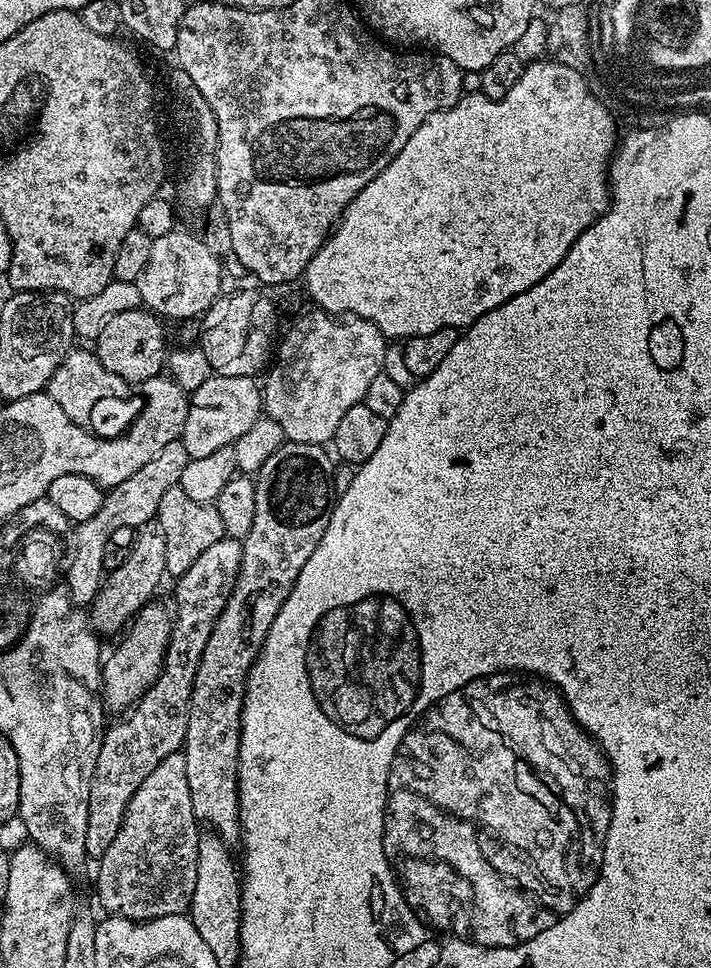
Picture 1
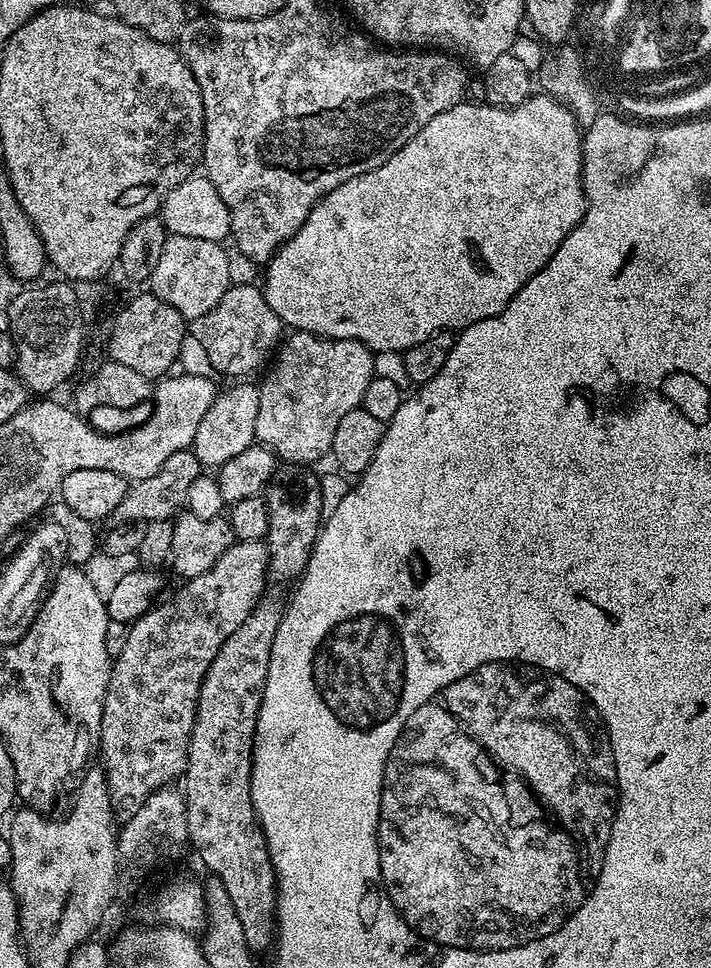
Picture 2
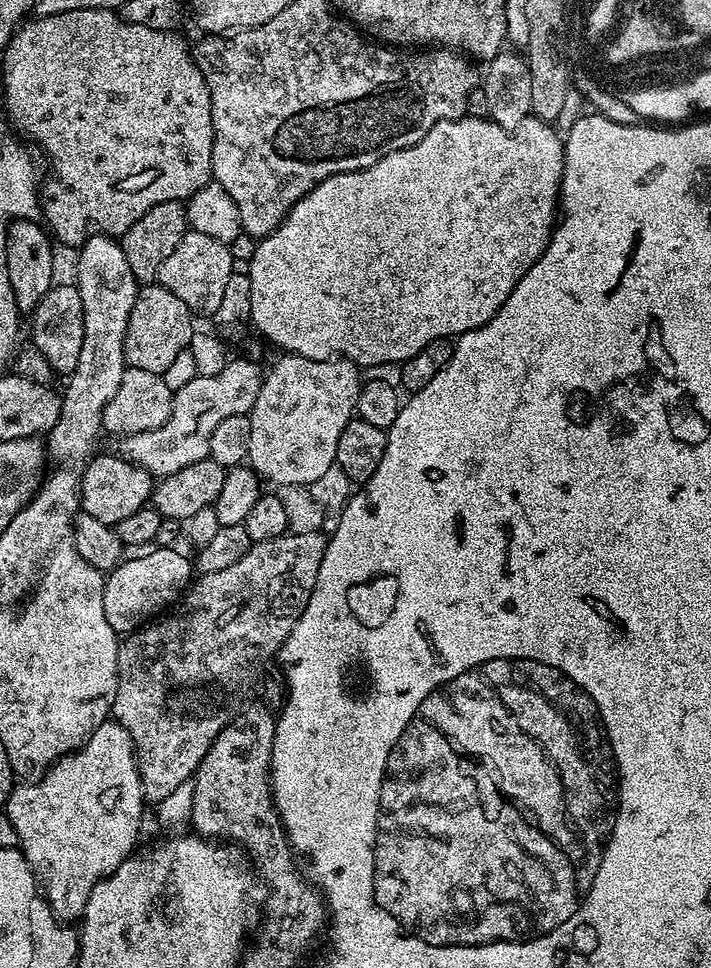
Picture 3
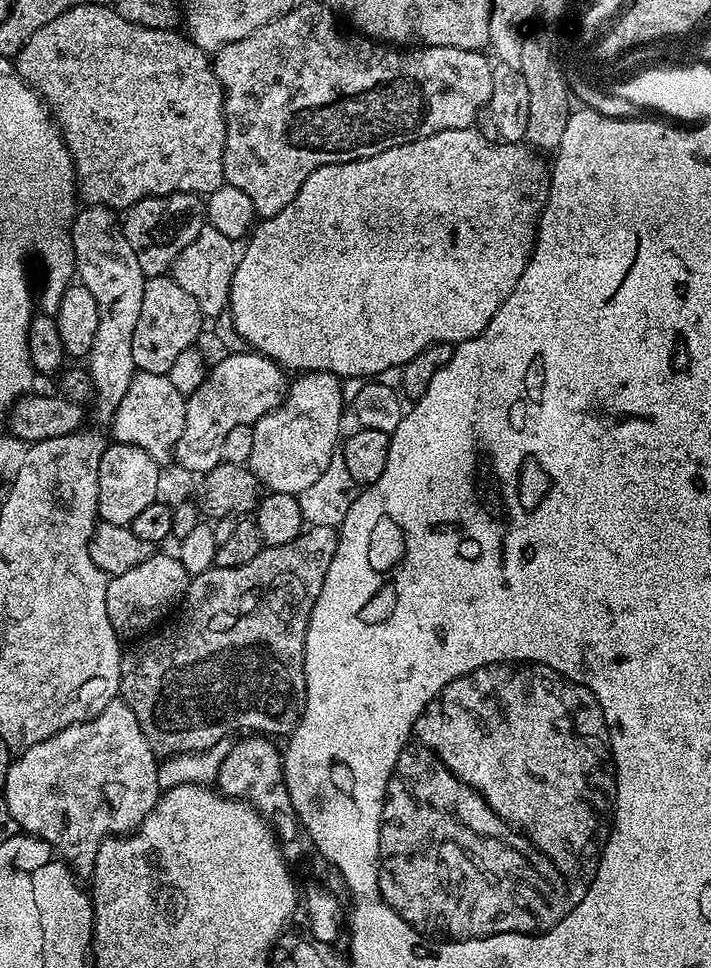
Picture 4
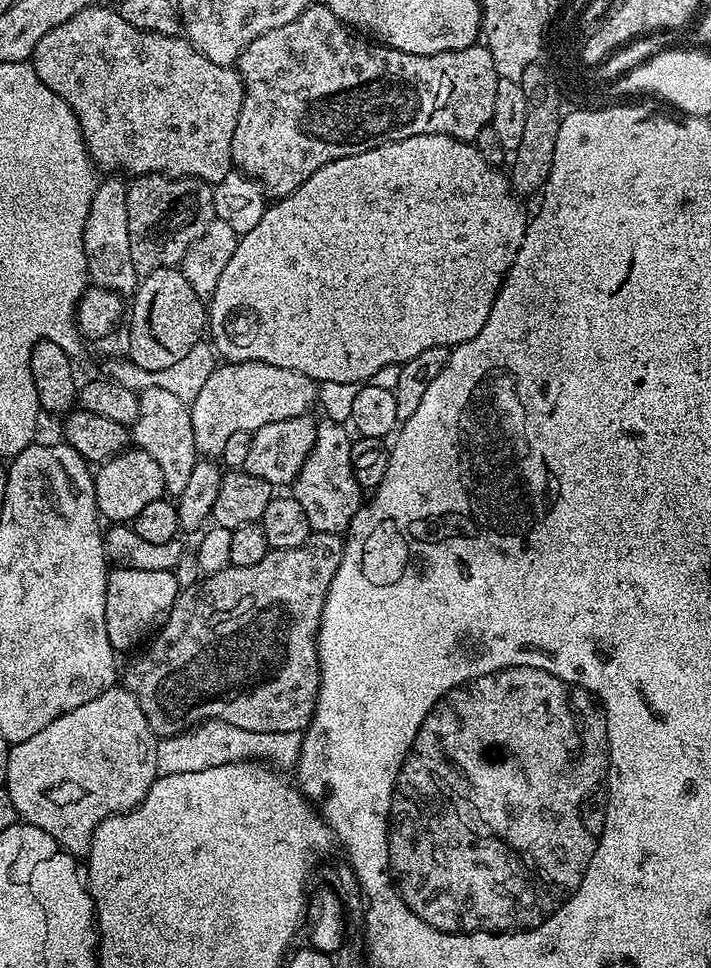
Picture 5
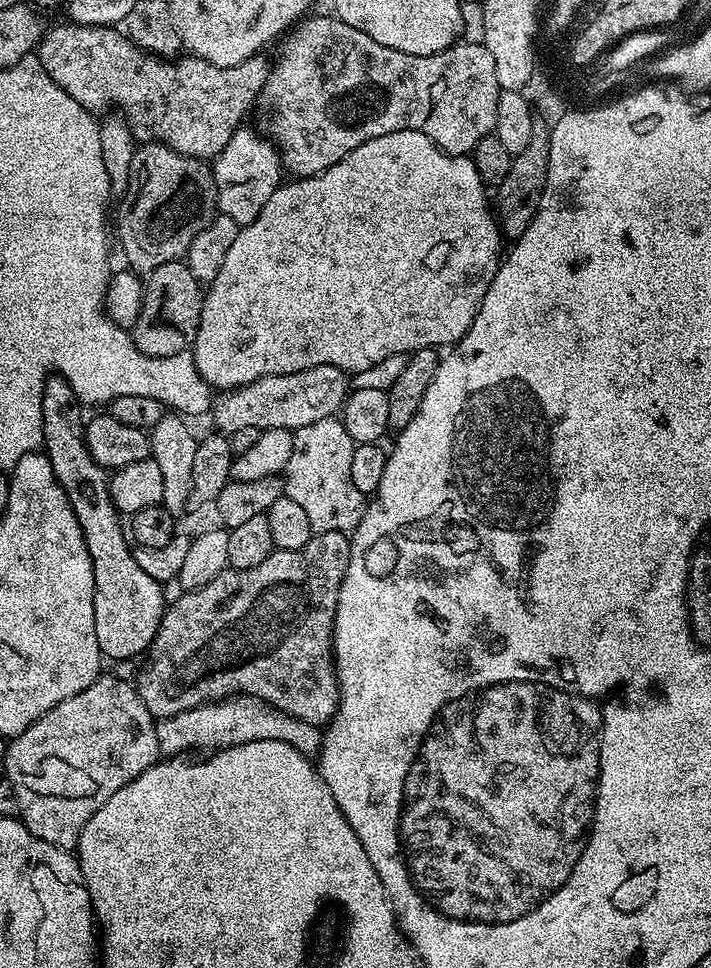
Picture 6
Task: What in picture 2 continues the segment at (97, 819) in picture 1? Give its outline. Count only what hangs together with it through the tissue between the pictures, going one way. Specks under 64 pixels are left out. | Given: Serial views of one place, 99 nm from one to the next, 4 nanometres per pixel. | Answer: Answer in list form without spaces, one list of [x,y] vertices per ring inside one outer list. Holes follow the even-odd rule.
[[[236,540],[226,550],[226,554],[222,554],[222,558],[218,558],[218,562],[214,562],[214,566],[210,566],[210,570],[206,570],[206,574],[198,574],[198,578],[187,581],[176,592],[173,600],[157,603],[148,609],[146,614],[142,614],[138,619],[131,621],[128,637],[124,640],[124,645],[120,648],[120,653],[115,653],[114,659],[110,664],[108,673],[108,689],[104,695],[104,705],[102,706],[102,726],[100,727],[100,735],[98,737],[98,756],[104,759],[102,763],[103,771],[106,773],[108,781],[108,793],[112,799],[113,809],[118,813],[121,821],[129,820],[138,809],[142,806],[142,802],[146,802],[146,798],[151,792],[156,791],[173,783],[175,778],[183,777],[184,767],[188,761],[188,739],[192,733],[194,726],[194,718],[196,717],[196,707],[198,706],[198,694],[200,687],[204,681],[206,670],[210,666],[210,662],[214,662],[214,658],[218,654],[218,650],[222,646],[222,642],[226,642],[226,638],[230,634],[234,634],[234,630],[238,630],[238,626],[242,626],[242,622],[246,622],[246,618],[254,610],[254,606],[265,595],[264,584],[268,580],[268,545],[264,540]]]

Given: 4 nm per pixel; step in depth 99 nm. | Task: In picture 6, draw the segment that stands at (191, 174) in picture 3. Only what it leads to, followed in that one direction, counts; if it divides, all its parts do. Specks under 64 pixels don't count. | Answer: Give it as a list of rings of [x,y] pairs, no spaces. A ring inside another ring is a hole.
[[[63,23],[57,28],[49,27],[40,38],[38,55],[46,74],[87,112],[108,114],[119,110],[137,141],[167,146],[179,156],[215,161],[219,152],[226,150],[226,142],[230,142],[245,123],[244,115],[259,101],[268,77],[270,60],[264,54],[246,58],[246,62],[238,62],[233,68],[219,68],[191,54],[179,58],[153,56],[151,52],[143,52],[115,27]]]

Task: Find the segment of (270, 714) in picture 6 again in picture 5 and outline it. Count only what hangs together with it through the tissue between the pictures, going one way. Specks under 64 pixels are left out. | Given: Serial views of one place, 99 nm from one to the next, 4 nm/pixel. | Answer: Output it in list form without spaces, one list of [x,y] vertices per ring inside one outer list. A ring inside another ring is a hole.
[[[206,720],[202,724],[180,732],[176,736],[166,736],[156,741],[158,758],[156,770],[159,775],[194,774],[194,770],[210,770],[214,766],[237,764],[240,760],[267,762],[277,770],[295,769],[302,754],[303,732],[263,732],[262,730],[242,730],[242,726],[227,724],[221,720]]]

